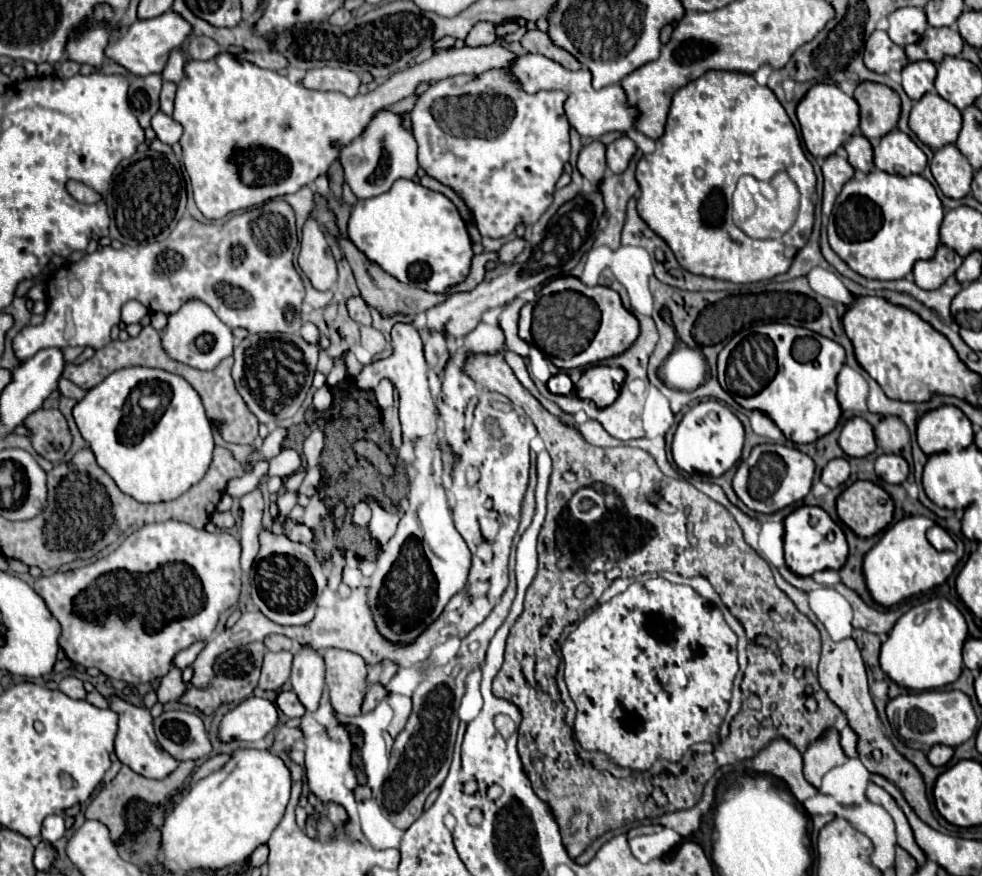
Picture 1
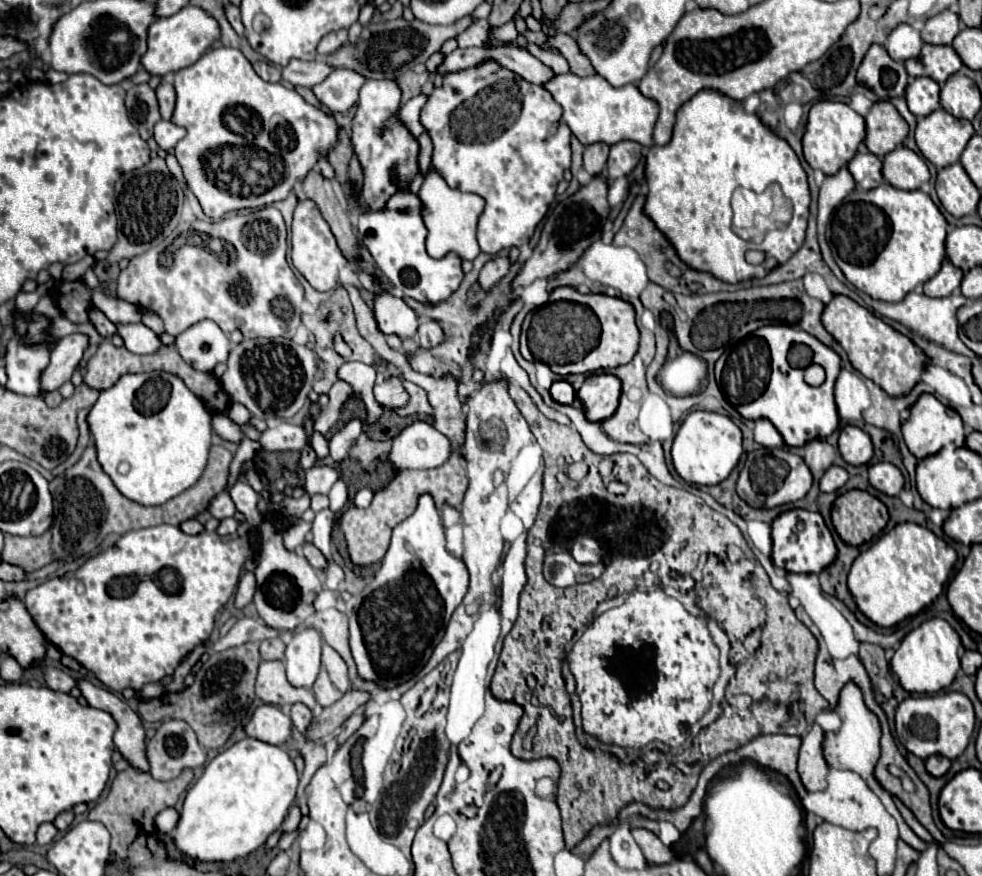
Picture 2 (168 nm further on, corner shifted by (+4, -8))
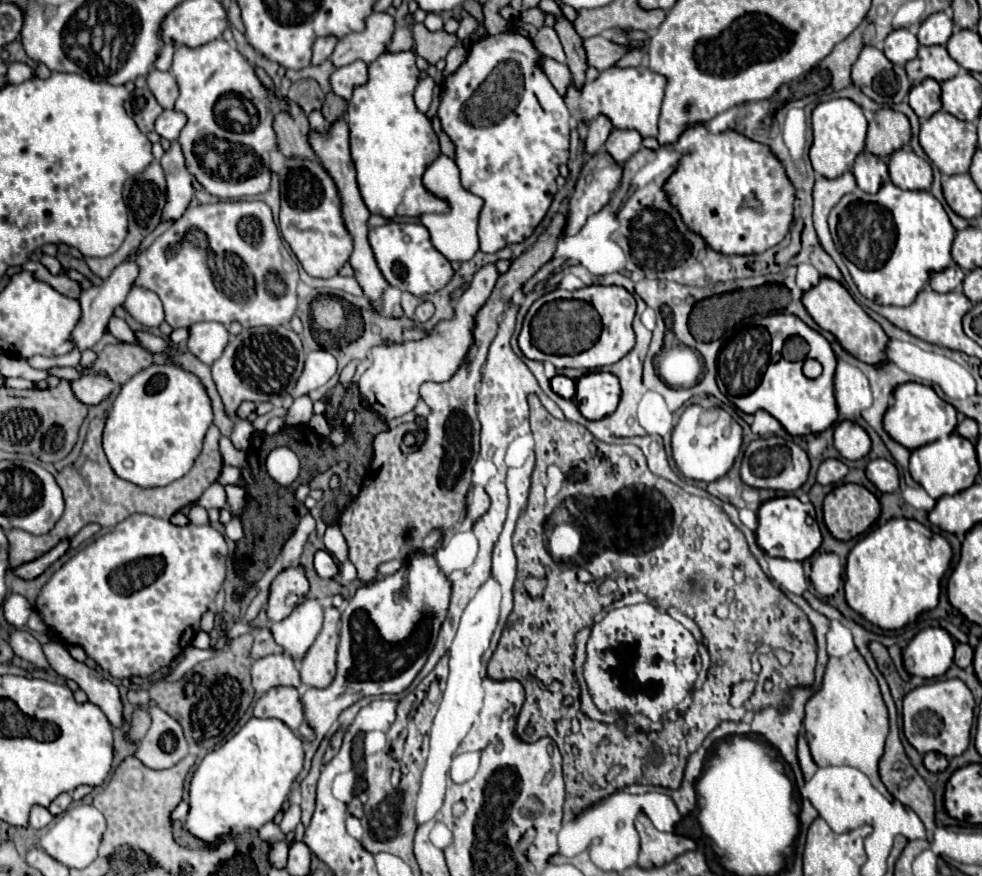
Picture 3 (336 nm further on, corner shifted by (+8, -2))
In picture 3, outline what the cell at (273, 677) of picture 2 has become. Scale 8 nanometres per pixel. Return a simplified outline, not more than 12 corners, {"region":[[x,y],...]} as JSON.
{"region":[[284,652],[250,666],[256,692],[300,686],[300,674]]}

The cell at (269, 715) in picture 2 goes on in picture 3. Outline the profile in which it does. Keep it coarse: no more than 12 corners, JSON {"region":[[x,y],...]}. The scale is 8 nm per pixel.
{"region":[[270,688],[254,716],[278,718],[298,730],[304,722],[298,688]]}

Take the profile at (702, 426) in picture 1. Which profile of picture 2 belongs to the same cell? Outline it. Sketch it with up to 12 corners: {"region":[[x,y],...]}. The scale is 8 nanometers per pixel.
{"region":[[694,410],[674,438],[686,482],[720,484],[742,456],[724,414]]}

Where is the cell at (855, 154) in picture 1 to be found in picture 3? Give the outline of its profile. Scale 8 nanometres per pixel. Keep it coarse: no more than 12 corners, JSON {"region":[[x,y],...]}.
{"region":[[862,152],[852,174],[858,186],[876,194],[888,182],[884,160]]}

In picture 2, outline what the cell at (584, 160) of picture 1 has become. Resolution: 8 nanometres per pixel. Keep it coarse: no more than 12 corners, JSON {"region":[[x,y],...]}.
{"region":[[590,144],[584,150],[584,170],[590,176],[604,172],[606,144]]}

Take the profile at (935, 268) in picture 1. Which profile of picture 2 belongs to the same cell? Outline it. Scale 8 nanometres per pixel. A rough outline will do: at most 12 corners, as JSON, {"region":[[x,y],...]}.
{"region":[[950,260],[922,284],[926,296],[948,296],[960,286],[962,270]]}

